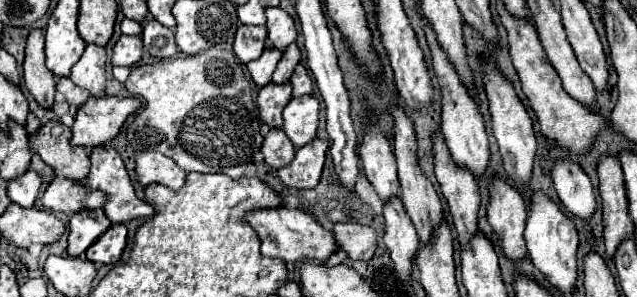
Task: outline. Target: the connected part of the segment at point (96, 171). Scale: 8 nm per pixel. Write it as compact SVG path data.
M95 147L95 149L91 149L89 157L91 157L91 173L87 177L87 185L91 189L99 189L99 191L107 193L109 199L107 199L103 209L105 209L107 219L111 223L127 223L131 219L151 217L155 213L155 209L149 203L137 199L135 187L133 187L131 177L129 177L129 173L125 169L125 163L123 163L123 159L119 157L119 153L115 149L111 149L111 147Z

